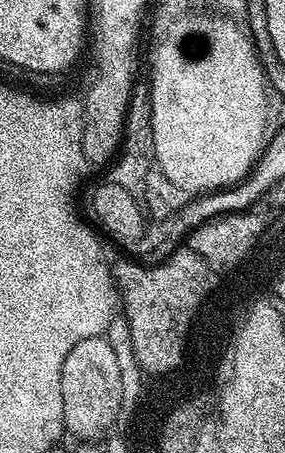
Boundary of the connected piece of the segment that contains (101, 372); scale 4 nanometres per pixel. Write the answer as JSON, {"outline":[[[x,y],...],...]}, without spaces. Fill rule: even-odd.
{"outline":[[[84,339],[74,342],[73,349],[65,356],[64,365],[61,367],[61,398],[64,399],[63,425],[70,425],[72,431],[84,437],[100,435],[106,425],[112,421],[119,399],[119,371],[115,364],[114,353],[102,341]]]}

